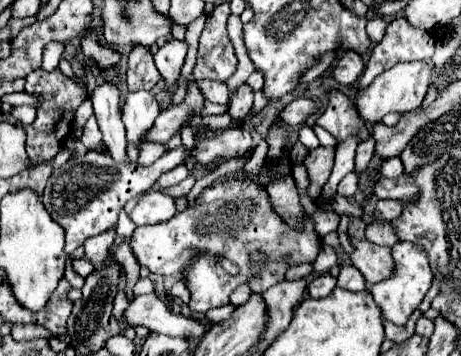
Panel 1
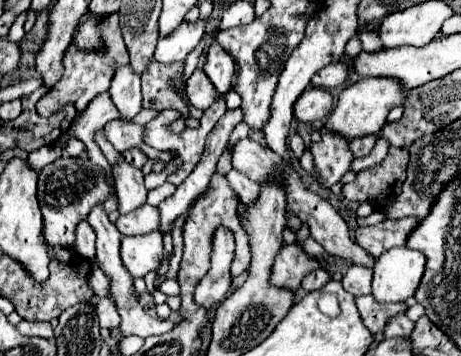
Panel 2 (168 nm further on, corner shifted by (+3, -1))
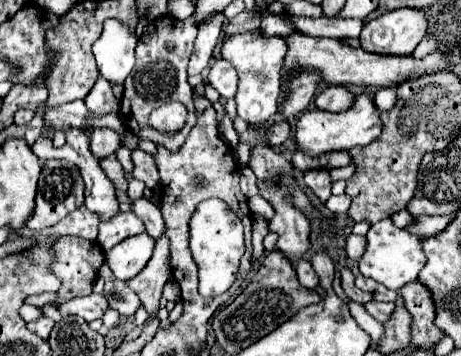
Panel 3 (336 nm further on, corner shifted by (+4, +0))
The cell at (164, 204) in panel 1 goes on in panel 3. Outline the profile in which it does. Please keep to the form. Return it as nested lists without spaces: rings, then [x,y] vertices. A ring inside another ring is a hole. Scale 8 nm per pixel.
[[[119,212],[113,220],[99,224],[97,244],[107,252],[121,240],[145,232],[145,224],[133,212]]]

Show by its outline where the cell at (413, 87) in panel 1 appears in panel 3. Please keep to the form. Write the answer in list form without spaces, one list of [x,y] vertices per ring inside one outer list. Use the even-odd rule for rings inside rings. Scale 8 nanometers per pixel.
[[[357,94],[353,100],[353,106],[337,114],[323,112],[323,110],[309,110],[297,122],[297,132],[295,132],[297,148],[305,150],[309,156],[319,156],[323,152],[351,150],[355,146],[365,146],[381,134],[379,114],[381,112],[377,110],[371,94]]]

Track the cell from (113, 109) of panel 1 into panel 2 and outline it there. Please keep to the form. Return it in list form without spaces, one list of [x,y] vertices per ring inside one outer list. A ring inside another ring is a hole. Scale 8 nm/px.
[[[120,163],[114,169],[116,177],[116,193],[118,193],[118,211],[120,213],[130,213],[138,209],[138,205],[146,203],[148,189],[144,185],[144,175],[140,169]]]

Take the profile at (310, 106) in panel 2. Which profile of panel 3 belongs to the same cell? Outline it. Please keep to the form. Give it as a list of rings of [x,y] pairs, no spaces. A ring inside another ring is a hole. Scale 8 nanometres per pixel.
[[[327,86],[327,88],[315,98],[315,106],[317,106],[319,110],[327,110],[327,112],[341,112],[341,110],[345,110],[351,102],[353,102],[353,94],[347,92],[343,86]]]

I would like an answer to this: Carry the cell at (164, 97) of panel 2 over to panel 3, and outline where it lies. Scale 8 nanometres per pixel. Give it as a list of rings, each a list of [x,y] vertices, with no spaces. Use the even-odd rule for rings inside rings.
[[[163,16],[161,20],[153,22],[157,26],[157,36],[143,36],[135,50],[135,68],[129,74],[129,80],[125,80],[125,92],[121,98],[121,120],[127,128],[131,128],[139,138],[147,138],[155,144],[161,144],[165,148],[177,150],[189,136],[189,130],[197,122],[195,108],[193,108],[193,88],[187,82],[187,62],[193,52],[193,42],[197,38],[197,26],[193,20],[173,20],[169,16]],[[167,42],[173,42],[173,50],[167,48]],[[165,102],[181,102],[187,108],[187,122],[177,134],[167,134],[151,128],[147,124],[149,114],[159,108]]]

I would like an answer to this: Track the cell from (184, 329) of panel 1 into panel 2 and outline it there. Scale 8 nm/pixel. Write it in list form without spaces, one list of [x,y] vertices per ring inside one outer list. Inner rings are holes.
[[[96,297],[92,301],[92,307],[94,307],[94,315],[98,317],[100,321],[100,327],[106,327],[106,329],[116,329],[120,325],[120,317],[118,317],[118,309],[114,305],[112,299],[108,297]]]

